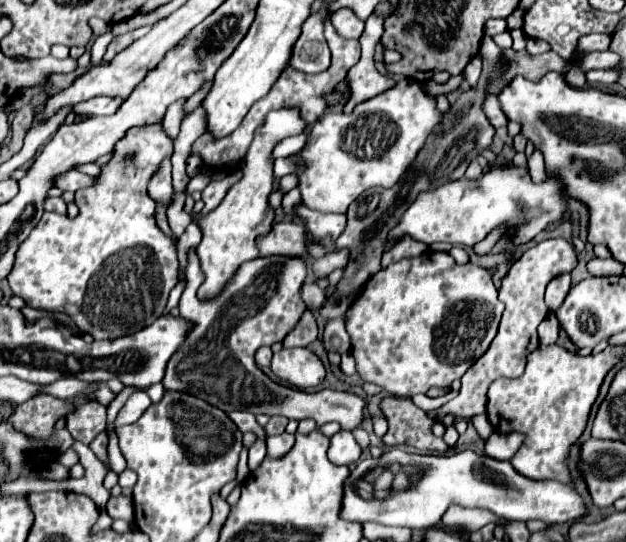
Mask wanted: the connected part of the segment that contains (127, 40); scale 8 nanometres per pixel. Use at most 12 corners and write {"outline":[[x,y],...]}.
{"outline":[[149,27],[131,31],[113,39],[107,47],[103,61],[127,49],[133,41],[143,37]]}

